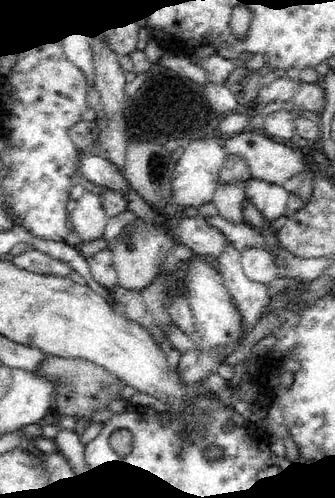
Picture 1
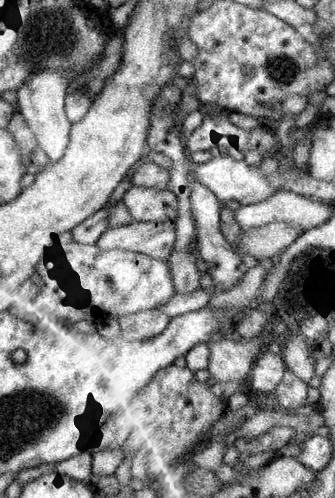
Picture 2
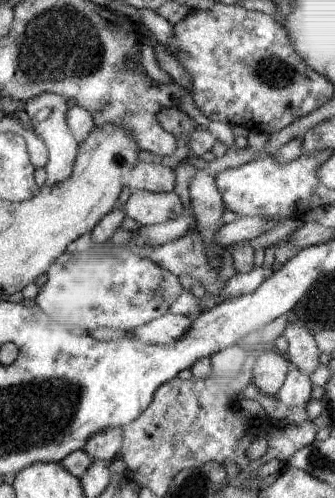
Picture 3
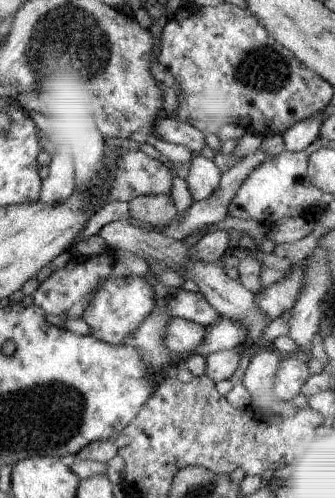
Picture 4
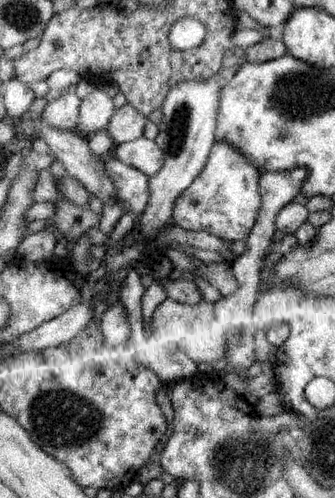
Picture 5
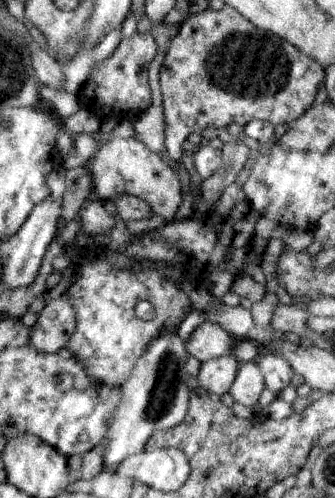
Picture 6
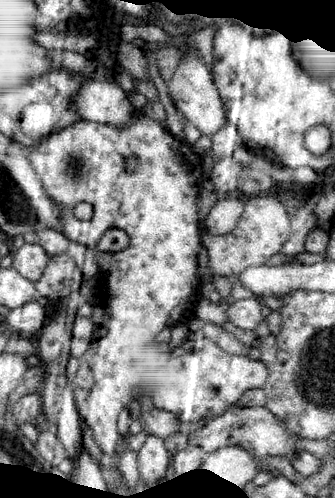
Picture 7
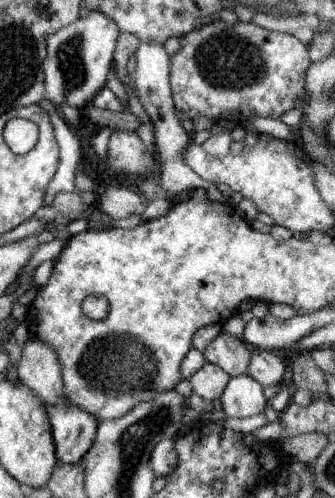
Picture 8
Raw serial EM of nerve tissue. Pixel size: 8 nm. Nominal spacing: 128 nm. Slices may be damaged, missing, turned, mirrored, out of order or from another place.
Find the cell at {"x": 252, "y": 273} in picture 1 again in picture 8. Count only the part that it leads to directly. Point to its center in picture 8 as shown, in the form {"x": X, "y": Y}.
{"x": 230, "y": 351}

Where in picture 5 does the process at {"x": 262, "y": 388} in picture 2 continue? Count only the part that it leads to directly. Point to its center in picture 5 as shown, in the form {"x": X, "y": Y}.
{"x": 95, "y": 109}

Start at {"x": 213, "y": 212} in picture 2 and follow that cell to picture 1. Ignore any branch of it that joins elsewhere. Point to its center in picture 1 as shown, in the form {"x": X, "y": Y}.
{"x": 198, "y": 174}

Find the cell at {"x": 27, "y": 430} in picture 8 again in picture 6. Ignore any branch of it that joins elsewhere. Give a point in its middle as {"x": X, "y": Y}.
{"x": 31, "y": 465}

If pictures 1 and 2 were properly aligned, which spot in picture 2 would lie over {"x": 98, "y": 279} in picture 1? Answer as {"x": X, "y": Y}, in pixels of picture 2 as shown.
{"x": 145, "y": 170}

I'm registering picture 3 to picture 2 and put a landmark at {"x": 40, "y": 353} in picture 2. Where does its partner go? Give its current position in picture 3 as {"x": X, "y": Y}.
{"x": 35, "y": 348}

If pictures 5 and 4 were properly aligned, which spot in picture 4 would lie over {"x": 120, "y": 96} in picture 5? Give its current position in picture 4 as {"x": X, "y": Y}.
{"x": 228, "y": 396}

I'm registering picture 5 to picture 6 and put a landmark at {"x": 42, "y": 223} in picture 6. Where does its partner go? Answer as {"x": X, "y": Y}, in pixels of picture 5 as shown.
{"x": 285, "y": 290}

